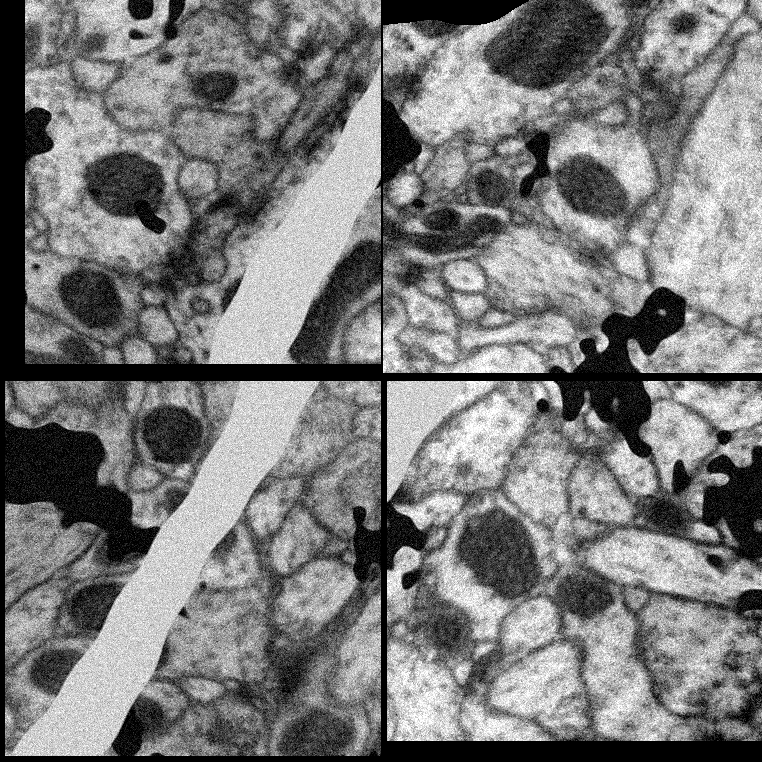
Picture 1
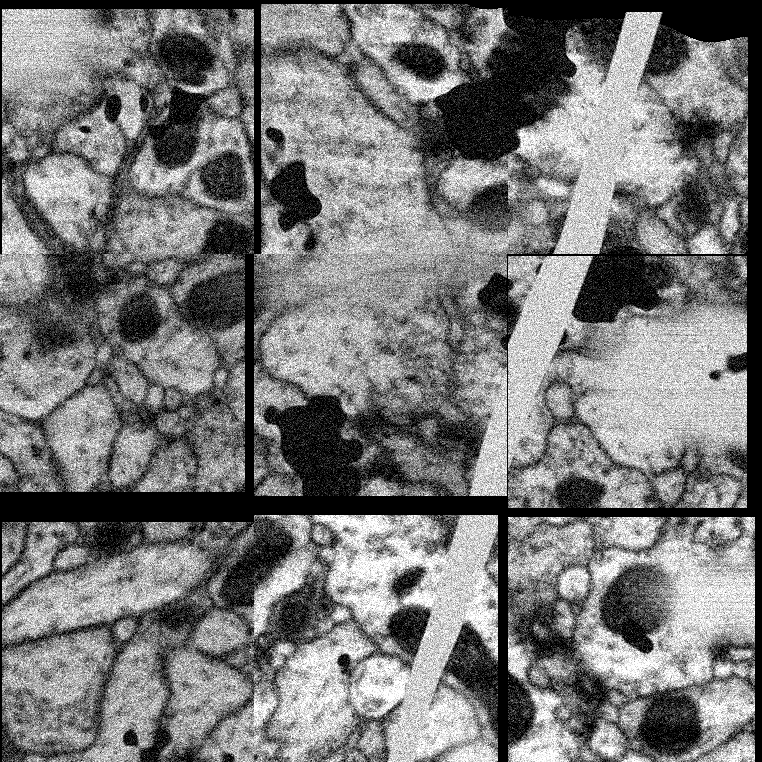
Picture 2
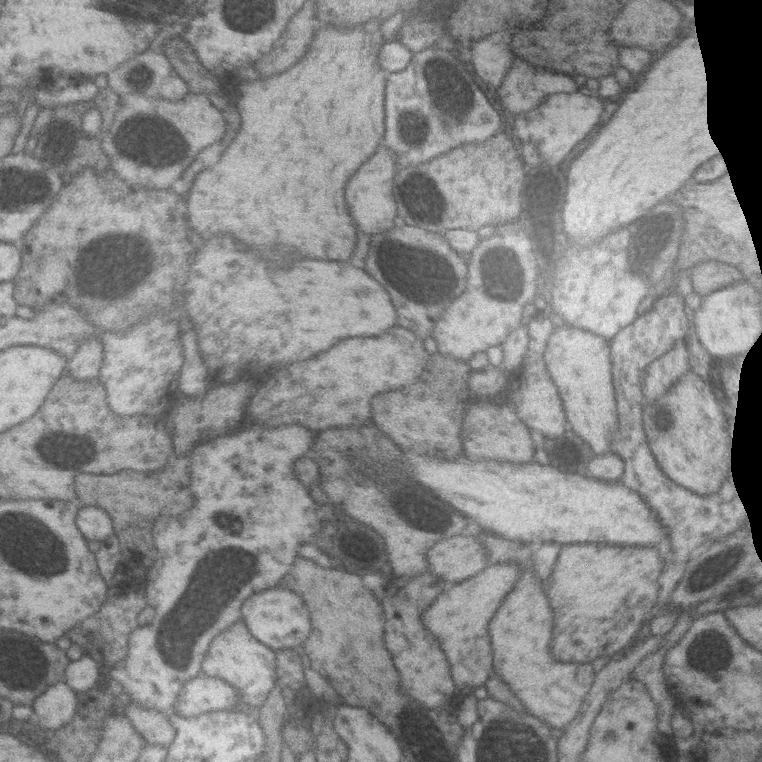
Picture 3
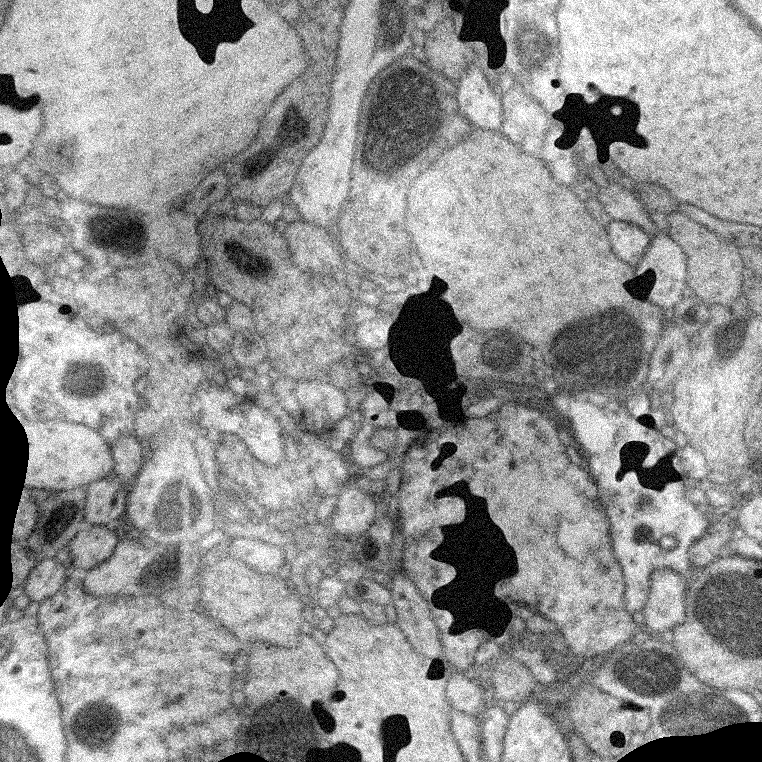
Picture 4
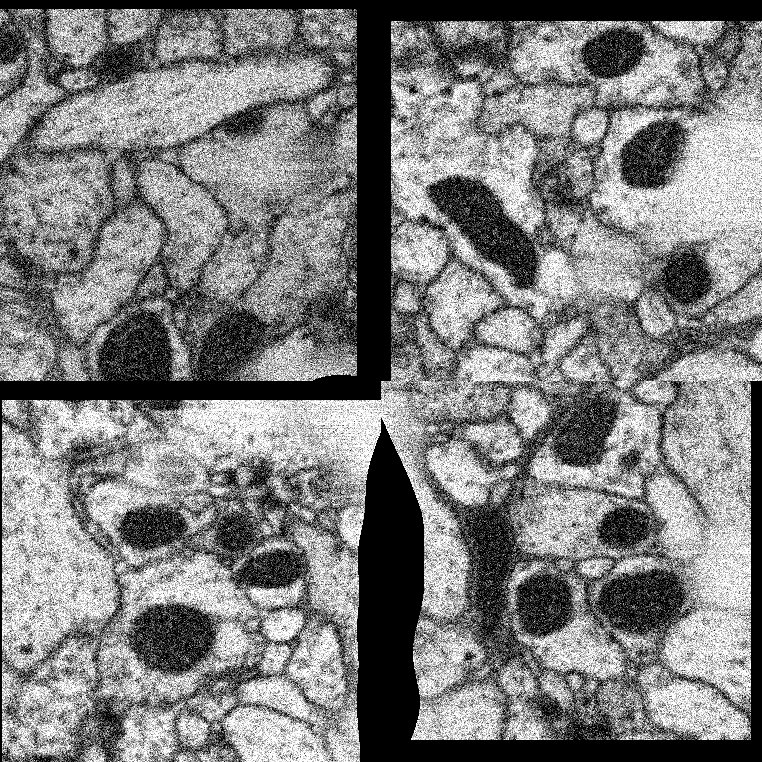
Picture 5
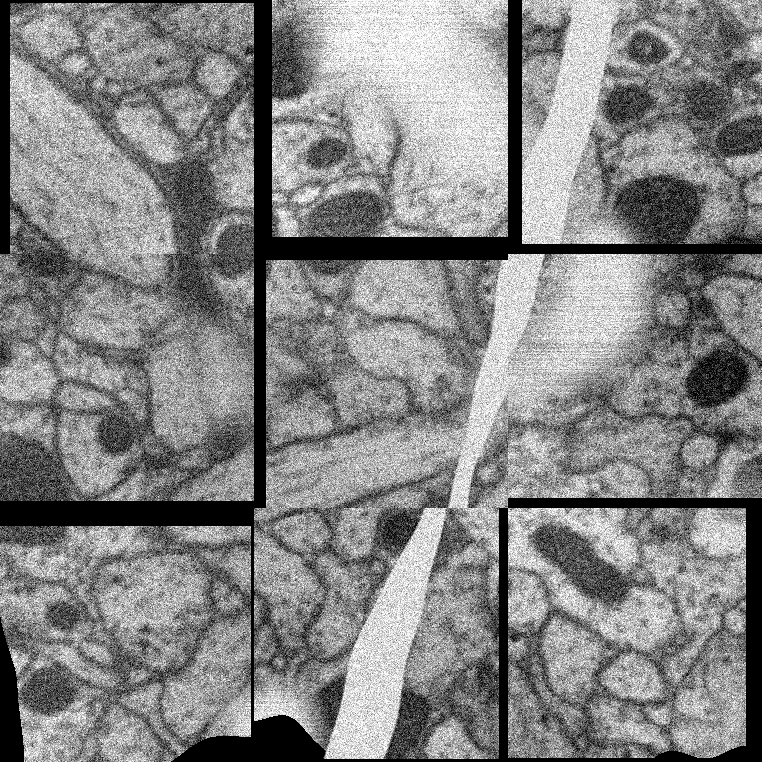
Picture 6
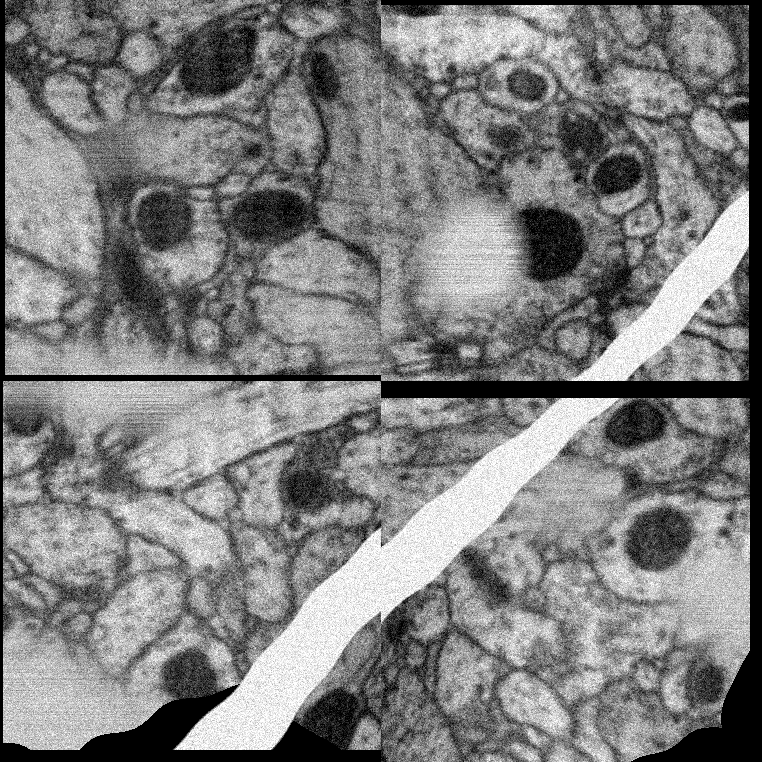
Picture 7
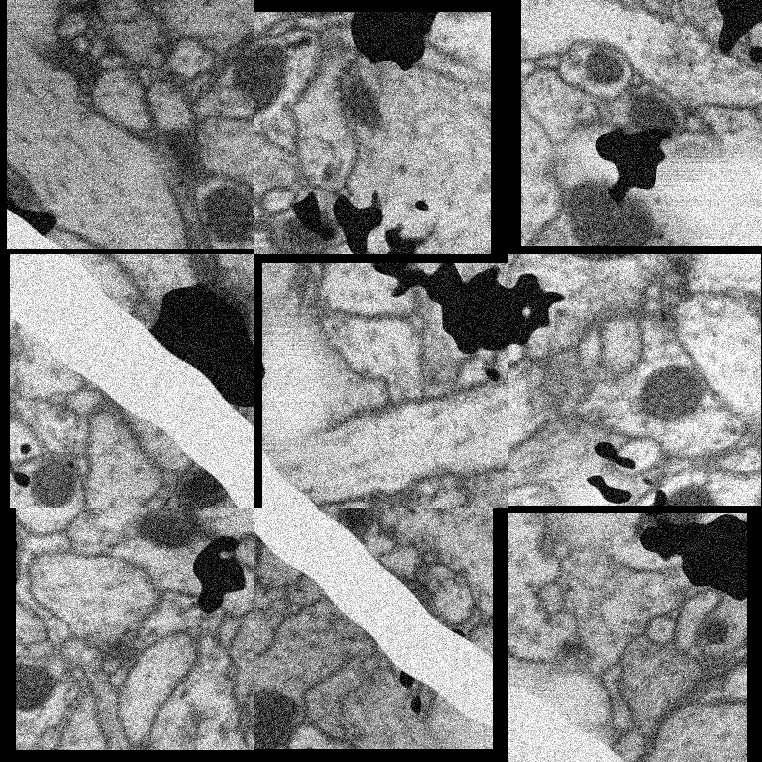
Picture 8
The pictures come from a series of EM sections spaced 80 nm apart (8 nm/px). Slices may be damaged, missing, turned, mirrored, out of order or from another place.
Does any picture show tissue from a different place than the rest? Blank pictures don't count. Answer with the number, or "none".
4

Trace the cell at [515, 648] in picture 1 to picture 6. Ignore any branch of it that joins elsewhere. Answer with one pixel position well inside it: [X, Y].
[309, 532]

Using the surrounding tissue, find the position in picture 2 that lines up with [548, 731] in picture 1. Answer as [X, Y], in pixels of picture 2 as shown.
[203, 741]

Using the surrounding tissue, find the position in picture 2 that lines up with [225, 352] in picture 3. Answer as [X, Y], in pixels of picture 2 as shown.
[404, 395]

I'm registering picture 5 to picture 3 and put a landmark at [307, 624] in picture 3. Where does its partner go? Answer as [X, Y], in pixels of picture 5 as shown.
[352, 247]

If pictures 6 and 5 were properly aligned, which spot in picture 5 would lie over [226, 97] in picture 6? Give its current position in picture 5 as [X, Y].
[532, 442]

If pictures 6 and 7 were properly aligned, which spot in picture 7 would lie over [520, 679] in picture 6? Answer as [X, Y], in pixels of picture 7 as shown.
[417, 692]

